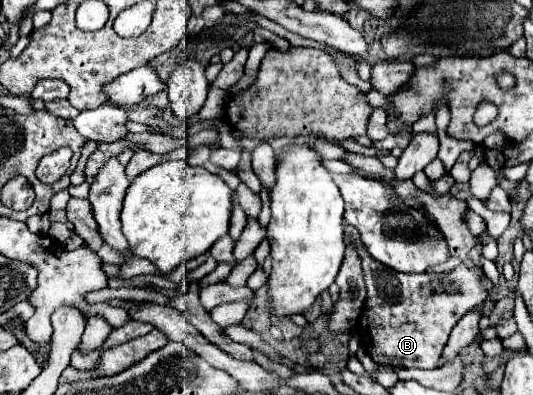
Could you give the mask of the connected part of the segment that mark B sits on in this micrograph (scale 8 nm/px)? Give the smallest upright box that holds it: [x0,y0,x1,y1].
[345,225,487,369]

